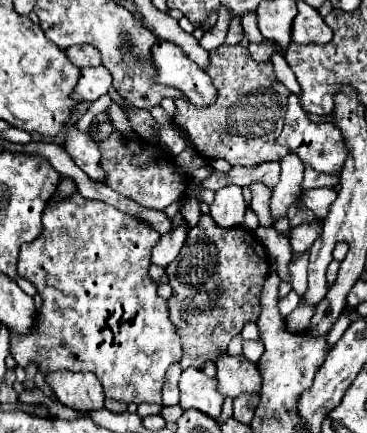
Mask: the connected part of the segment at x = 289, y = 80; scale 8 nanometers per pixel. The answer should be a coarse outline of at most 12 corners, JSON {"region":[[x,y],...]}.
{"region":[[281,51],[273,55],[279,79],[293,95],[301,95],[295,75],[287,67]]}

